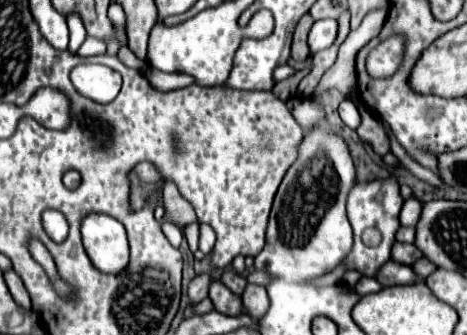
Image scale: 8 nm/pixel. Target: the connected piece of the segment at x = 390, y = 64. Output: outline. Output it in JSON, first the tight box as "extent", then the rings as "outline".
{"extent":[366,34,406,78],"outline":[[[394,34],[380,42],[366,58],[366,70],[372,78],[388,78],[394,76],[402,64],[406,44],[400,34]]]}

